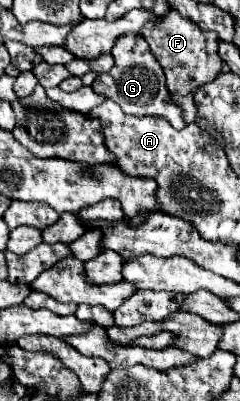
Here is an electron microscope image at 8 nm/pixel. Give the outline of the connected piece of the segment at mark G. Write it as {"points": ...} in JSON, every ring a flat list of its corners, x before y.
{"points":[[127,33,125,37,117,39,117,45,113,47,111,55,115,57,115,65,109,73,101,73,93,81,93,91,113,99,125,113,129,115,159,115,171,121,173,127,181,129,185,127,185,121,181,117,181,109,177,109,169,101,169,91,165,87,165,75,161,71,161,65,149,51,147,41,137,33]]}

